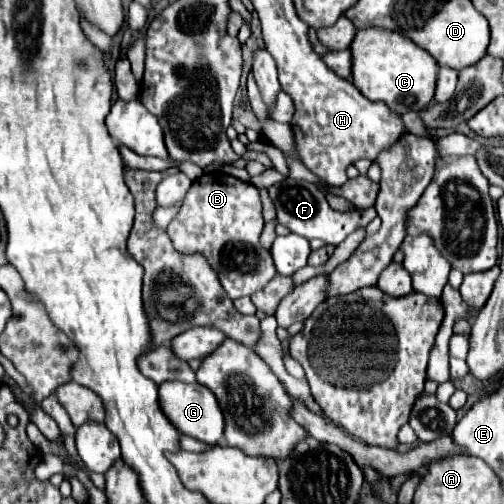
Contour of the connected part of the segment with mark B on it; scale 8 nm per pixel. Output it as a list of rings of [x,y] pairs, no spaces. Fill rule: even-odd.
[[[212,171],[192,183],[166,233],[180,255],[206,257],[210,267],[218,273],[224,291],[234,301],[256,293],[276,275],[270,253],[260,245],[262,227],[262,199],[258,189],[252,183],[240,181],[228,173],[222,175]]]

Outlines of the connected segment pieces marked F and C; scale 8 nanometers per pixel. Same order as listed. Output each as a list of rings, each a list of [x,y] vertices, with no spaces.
[[[288,179],[268,187],[268,195],[276,207],[276,219],[280,225],[288,227],[292,233],[306,237],[306,239],[322,239],[328,245],[338,245],[342,243],[354,229],[358,227],[366,227],[368,221],[372,221],[376,217],[376,209],[354,209],[354,211],[334,211],[326,197],[316,189],[314,183],[310,181],[298,181],[298,179]]]
[[[380,27],[360,29],[350,45],[354,53],[354,85],[370,101],[386,103],[394,113],[402,115],[408,111],[422,111],[434,99],[438,81],[438,63],[430,53],[420,49],[414,41],[406,41],[404,35],[386,31]]]

